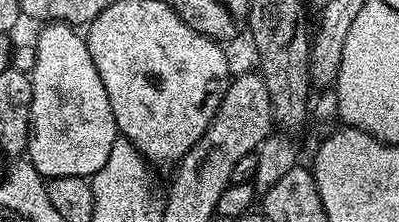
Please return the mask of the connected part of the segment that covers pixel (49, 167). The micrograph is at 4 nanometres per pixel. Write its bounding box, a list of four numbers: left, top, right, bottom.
[27,23,119,178]

